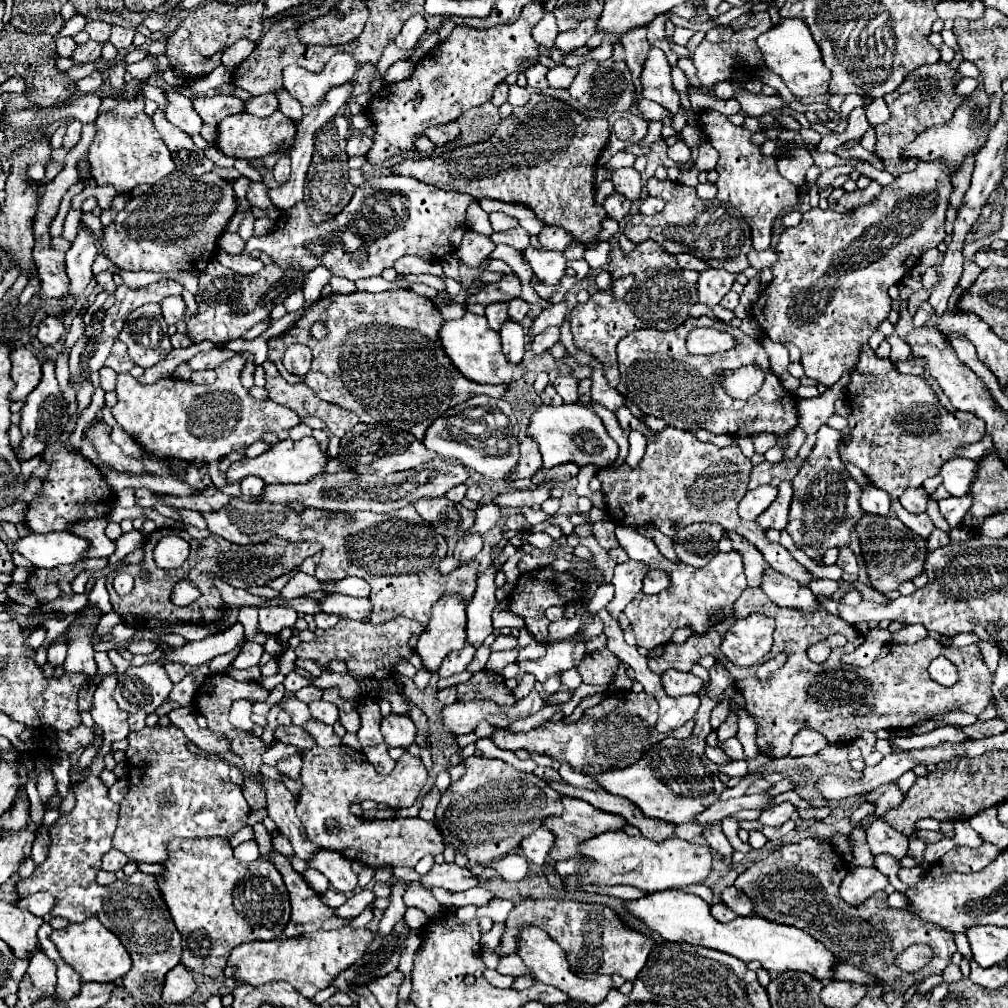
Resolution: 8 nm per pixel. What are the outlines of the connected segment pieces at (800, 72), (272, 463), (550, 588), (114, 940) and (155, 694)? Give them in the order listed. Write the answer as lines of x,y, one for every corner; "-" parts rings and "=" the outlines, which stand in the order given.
782,18
778,26
774,26
770,32
758,36
756,42
764,54
766,66
784,80
784,84
790,88
790,92
794,96
802,98
802,96
818,96
818,94
826,92
826,86
830,82
830,72
824,66
822,52
820,52
818,44
814,42
806,22
=
312,436
302,438
298,442
294,442
294,440
288,438
288,440
272,444
270,450
266,450
264,454
260,454
256,458
242,458
238,462
232,462
230,468
226,470
226,482
228,484
240,482
244,476
252,474
252,476
262,478
266,484
272,484
272,482
300,484
304,480
310,480
316,474
322,474
324,468
326,468
326,462
328,462
328,456
320,452
320,446
318,446
318,442
=
538,568
532,572
526,572
520,576
516,590
512,592
510,604
508,604
508,612
514,612
518,616
522,616
526,620
526,628
528,632
538,640
538,642
546,642
546,628
548,628
548,620
544,616
544,610
550,606
566,606
572,600
580,600
582,598
582,590
584,584
578,582
576,578
572,578
566,572
554,572
550,568
=
88,918
84,922
68,924
62,930
54,930
50,940
58,948
64,962
68,962
82,978
82,982
102,982
102,984
116,984
120,982
128,970
132,968
132,960
128,950
122,946
118,936
114,936
106,926
100,924
98,918
=
160,664
130,666
124,674
118,674
114,700
124,712
156,712
156,708
168,698
172,682

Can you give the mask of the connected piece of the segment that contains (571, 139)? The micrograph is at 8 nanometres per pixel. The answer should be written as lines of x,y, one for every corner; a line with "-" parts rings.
532,94
528,104
514,108
514,112
498,124
496,132
488,140
444,150
438,156
404,158
400,164
394,164
390,172
418,178
442,190
466,192
476,200
492,198
500,202
514,202
528,206
536,214
536,218
542,220
546,226
558,226
566,230
574,240
586,244
598,238
598,232
602,230
602,220
606,218
604,208
598,206
594,200
594,176
598,168
598,158
606,148
608,138
610,138
608,118
604,116
590,118
570,108
566,102
556,100
548,94

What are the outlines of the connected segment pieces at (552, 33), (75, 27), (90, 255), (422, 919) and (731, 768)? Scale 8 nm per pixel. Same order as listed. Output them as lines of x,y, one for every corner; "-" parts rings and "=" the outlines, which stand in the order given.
546,14
546,16
542,18
542,22
536,24
532,36
534,36
534,40
536,40
540,46
554,48
554,40
556,40
556,36
558,36
558,28
556,28
556,18
554,18
554,14
=
76,14
74,18
70,18
66,24
64,24
64,28
62,28
62,36
76,36
80,30
84,30
84,26
86,26
86,18
82,18
80,14
=
80,222
78,228
78,236
72,242
70,250
66,252
66,272
70,276
70,296
66,296
66,304
62,306
62,310
58,314
68,312
68,308
72,306
74,296
82,294
84,288
88,286
88,282
92,280
92,262
98,254
98,248
94,244
94,234
90,232
88,226
84,226
=
406,908
406,914
404,914
404,920
406,924
412,928
412,930
420,930
422,926
426,926
426,914
420,910
420,908
=
746,760
732,762
732,764
728,764
728,766
720,766
720,772
726,772
726,774
730,774
730,776
746,776
748,764
746,764

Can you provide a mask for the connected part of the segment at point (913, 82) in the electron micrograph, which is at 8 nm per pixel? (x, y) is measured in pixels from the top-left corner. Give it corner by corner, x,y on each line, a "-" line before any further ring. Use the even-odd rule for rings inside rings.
934,62
932,66
920,66
918,70
910,72
902,86
898,86
894,92
886,94
884,100
888,104
888,110
890,110
890,120
886,124
878,124
874,126
876,130
876,154
878,158
882,158
886,170
892,174
892,176
900,176
900,174
906,174
906,172
912,172
918,164
916,158
906,158
902,152
906,148
906,144
914,142
918,134
922,134
926,128
930,126
936,126
936,124
946,124
954,110
970,100
968,94
958,94
956,92
956,84
960,80
960,72
956,68
950,66
952,62

